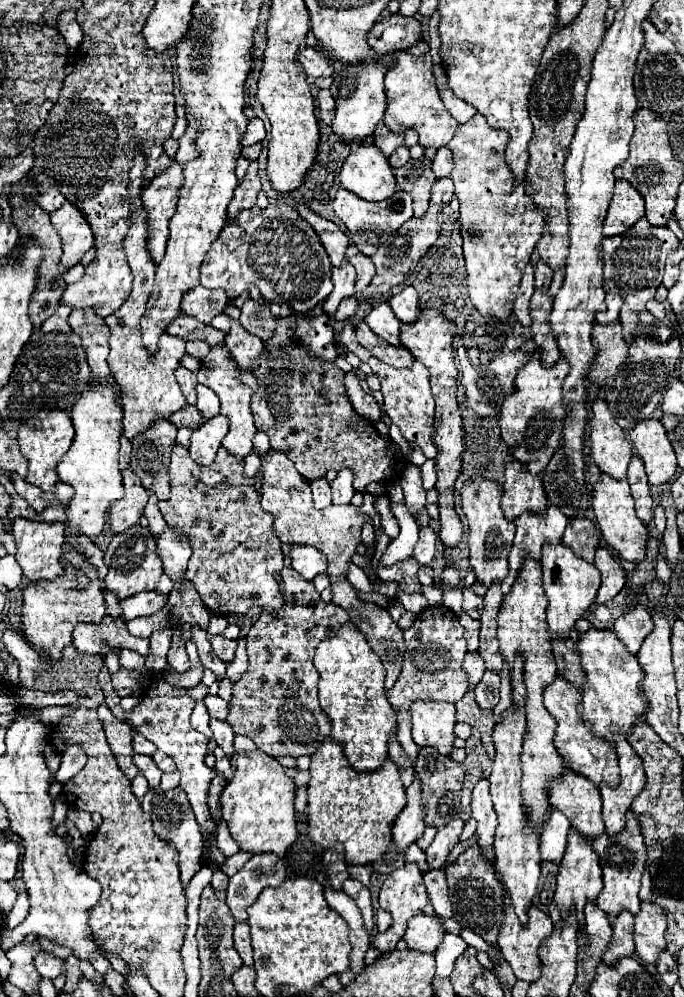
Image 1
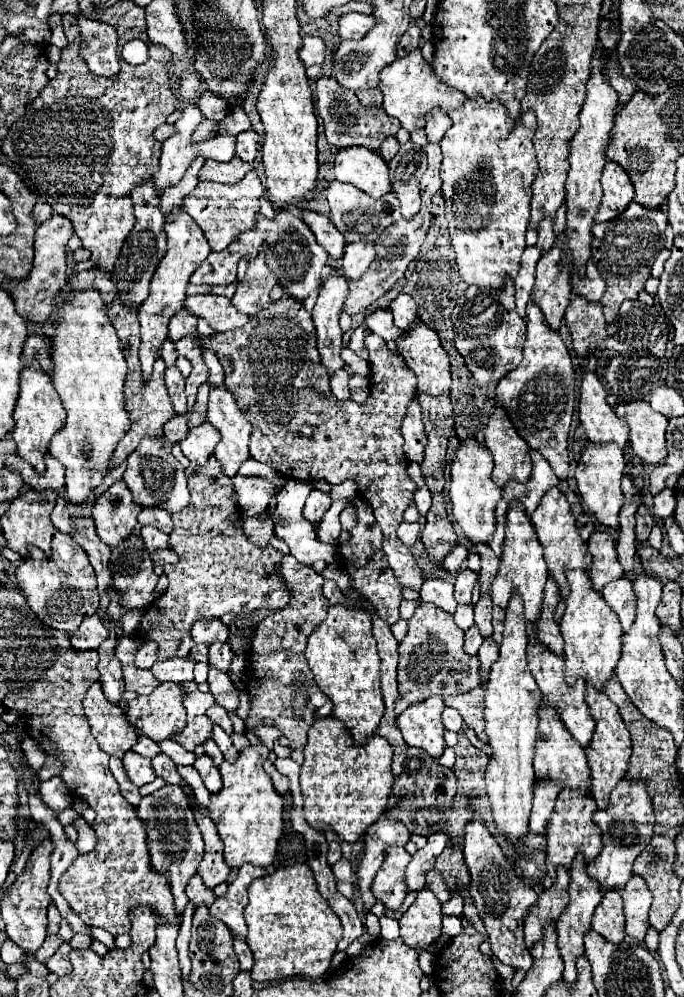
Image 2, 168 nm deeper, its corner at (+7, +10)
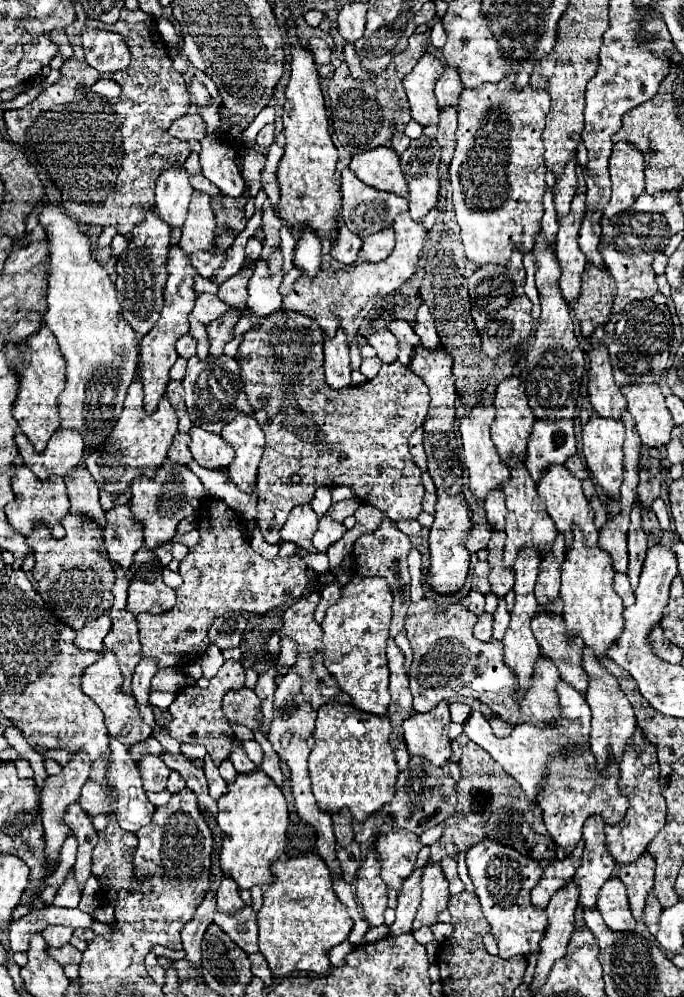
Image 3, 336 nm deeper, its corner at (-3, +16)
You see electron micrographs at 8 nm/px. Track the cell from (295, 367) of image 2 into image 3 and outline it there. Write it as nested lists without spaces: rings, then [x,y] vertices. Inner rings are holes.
[[[274,312],[270,314],[262,324],[250,328],[248,332],[244,332],[244,340],[240,344],[240,350],[238,350],[238,358],[236,358],[238,366],[240,366],[240,378],[242,378],[242,384],[244,384],[244,392],[250,400],[250,406],[252,406],[252,412],[254,412],[254,418],[258,420],[260,428],[264,430],[266,434],[266,446],[264,446],[264,456],[260,460],[260,468],[258,468],[258,484],[256,484],[256,494],[258,494],[258,526],[266,538],[266,542],[280,542],[280,528],[284,526],[290,510],[298,504],[306,504],[314,498],[314,492],[318,486],[350,486],[356,494],[358,500],[362,500],[364,504],[372,504],[376,506],[378,510],[382,510],[386,516],[390,516],[394,522],[400,522],[400,520],[410,520],[410,518],[418,518],[418,514],[422,512],[422,498],[424,498],[424,484],[422,484],[422,470],[414,464],[412,456],[410,456],[410,450],[408,450],[408,438],[410,434],[424,424],[424,418],[426,418],[426,412],[428,412],[428,388],[426,384],[414,374],[410,372],[410,368],[402,366],[398,360],[396,362],[390,362],[390,364],[382,364],[378,376],[374,376],[374,380],[368,382],[368,386],[358,386],[358,390],[354,386],[348,386],[348,388],[330,388],[324,380],[324,372],[322,372],[322,364],[324,364],[324,332],[322,328],[318,328],[318,324],[314,324],[314,320],[298,314],[298,312]],[[292,474],[298,474],[300,476],[300,482],[298,484],[292,484],[290,482],[290,476]]]

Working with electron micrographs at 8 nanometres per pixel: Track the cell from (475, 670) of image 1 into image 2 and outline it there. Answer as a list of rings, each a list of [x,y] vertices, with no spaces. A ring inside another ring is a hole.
[[[474,624],[470,630],[466,630],[466,636],[464,636],[464,652],[470,654],[470,656],[474,656],[474,654],[478,652],[482,640],[484,640],[484,638],[482,638],[480,630],[476,628],[476,624]]]

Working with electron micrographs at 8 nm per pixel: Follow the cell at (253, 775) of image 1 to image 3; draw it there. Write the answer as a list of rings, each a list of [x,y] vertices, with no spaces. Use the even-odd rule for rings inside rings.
[[[256,768],[256,772],[248,774],[238,774],[234,782],[228,784],[228,792],[218,798],[218,824],[222,832],[226,834],[222,842],[222,852],[220,852],[220,868],[222,872],[228,872],[238,882],[238,888],[252,888],[254,884],[270,884],[274,880],[270,866],[284,854],[286,848],[286,830],[288,830],[288,808],[286,808],[286,798],[282,790],[262,772]]]

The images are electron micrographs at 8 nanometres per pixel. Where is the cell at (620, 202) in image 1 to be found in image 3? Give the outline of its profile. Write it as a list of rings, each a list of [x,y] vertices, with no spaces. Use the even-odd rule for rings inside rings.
[[[626,142],[614,144],[610,156],[610,180],[612,198],[604,210],[606,218],[630,208],[644,192],[644,160],[638,148]]]

